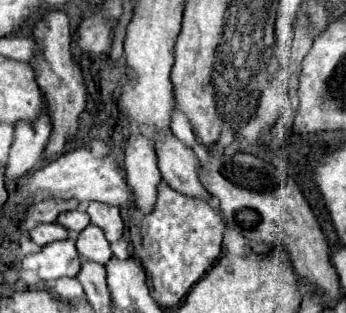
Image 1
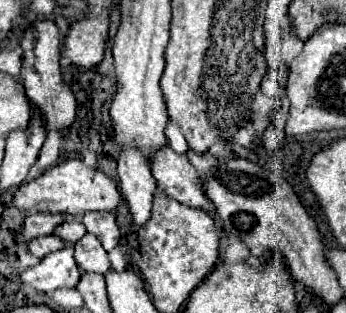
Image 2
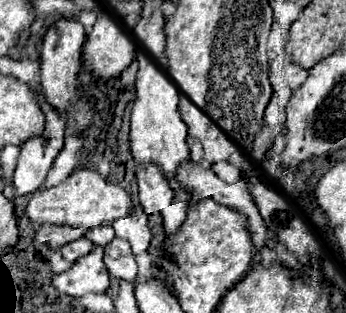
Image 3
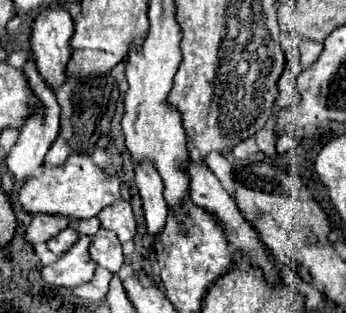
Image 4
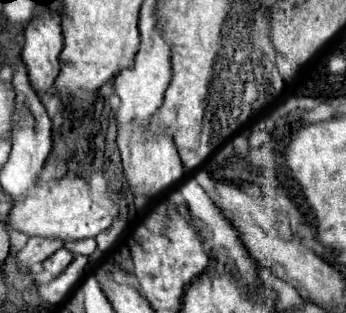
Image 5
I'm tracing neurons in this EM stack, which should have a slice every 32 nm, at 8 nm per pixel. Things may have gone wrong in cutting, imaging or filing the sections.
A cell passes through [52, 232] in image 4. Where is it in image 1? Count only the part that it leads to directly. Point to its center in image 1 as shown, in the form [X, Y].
[47, 212]

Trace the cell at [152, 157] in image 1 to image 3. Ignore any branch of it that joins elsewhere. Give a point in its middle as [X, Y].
[153, 194]

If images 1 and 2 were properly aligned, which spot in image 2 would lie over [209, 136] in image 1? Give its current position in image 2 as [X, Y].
[202, 141]

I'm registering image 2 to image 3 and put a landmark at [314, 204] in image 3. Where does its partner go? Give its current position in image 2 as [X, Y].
[301, 183]

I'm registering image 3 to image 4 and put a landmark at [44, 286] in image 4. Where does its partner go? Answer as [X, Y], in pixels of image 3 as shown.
[58, 295]

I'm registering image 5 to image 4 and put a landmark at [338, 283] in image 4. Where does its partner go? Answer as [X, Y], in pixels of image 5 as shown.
[312, 278]

